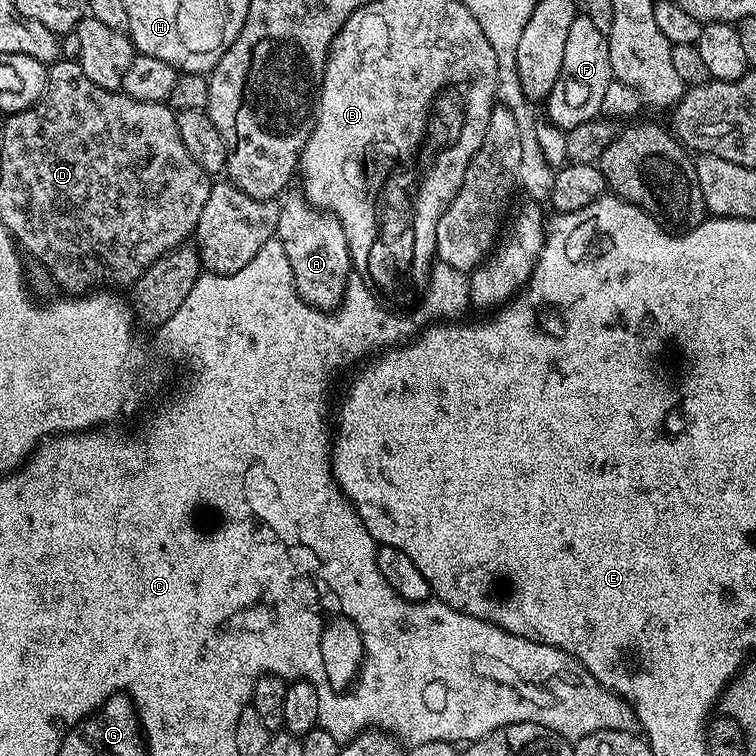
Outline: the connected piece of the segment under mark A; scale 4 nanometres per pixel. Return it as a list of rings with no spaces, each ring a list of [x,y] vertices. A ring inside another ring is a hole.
[[[285,191],[279,201],[280,213],[275,234],[275,239],[282,242],[282,250],[290,262],[292,284],[296,287],[296,293],[312,308],[321,310],[338,308],[344,301],[344,292],[348,289],[348,277],[353,271],[342,222],[338,222],[334,214],[314,207],[304,197],[303,191],[292,191]]]

